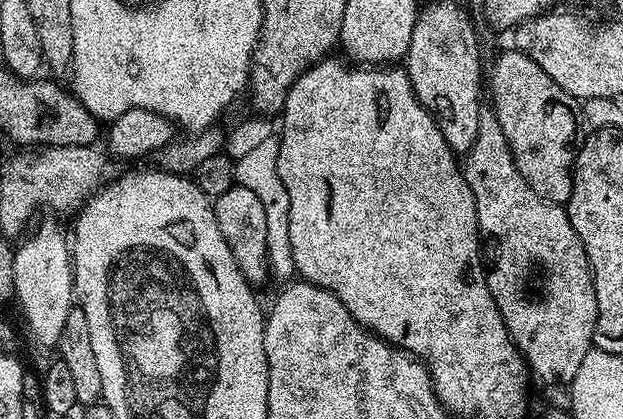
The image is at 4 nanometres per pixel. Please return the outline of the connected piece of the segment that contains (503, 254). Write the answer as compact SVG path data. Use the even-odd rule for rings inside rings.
M480 107L477 142L473 142L465 154L461 167L465 182L469 182L469 190L473 190L473 202L477 206L487 285L493 294L493 302L497 302L497 310L501 310L501 318L509 330L511 341L519 348L530 371L538 379L540 376L547 384L569 386L573 378L577 378L581 361L593 346L597 294L591 277L591 264L581 238L577 238L577 230L573 230L569 222L566 207L537 198L525 178L521 178L494 107Z

